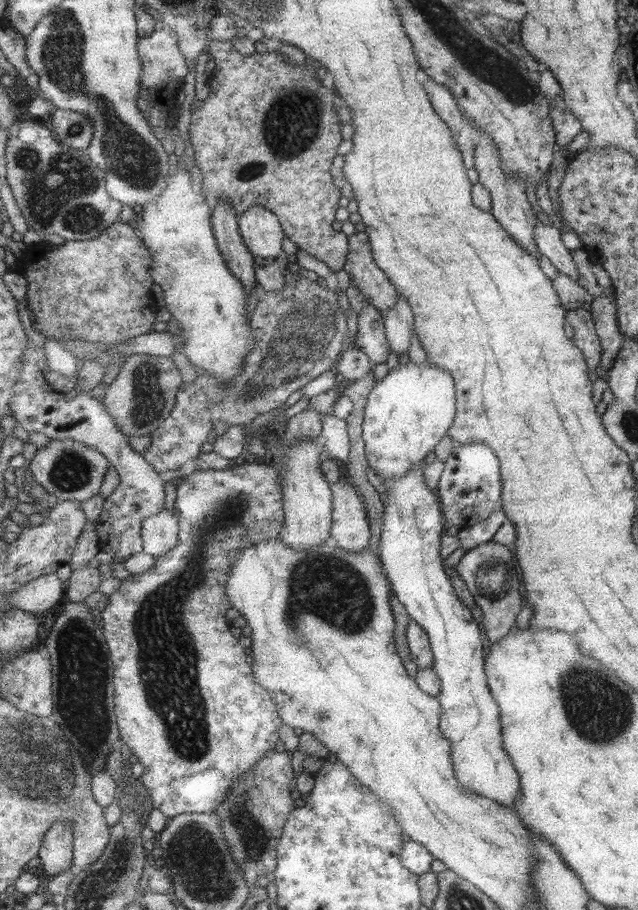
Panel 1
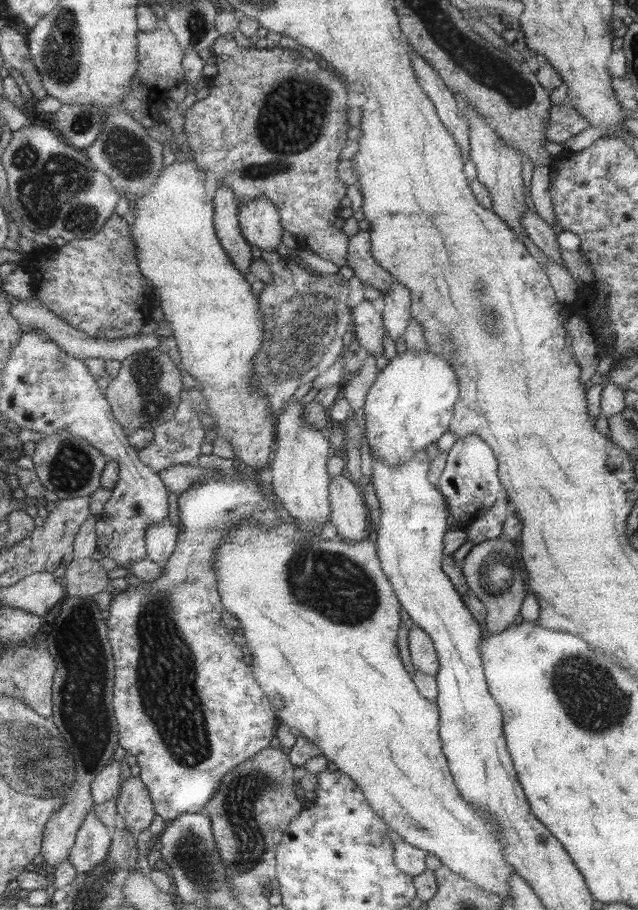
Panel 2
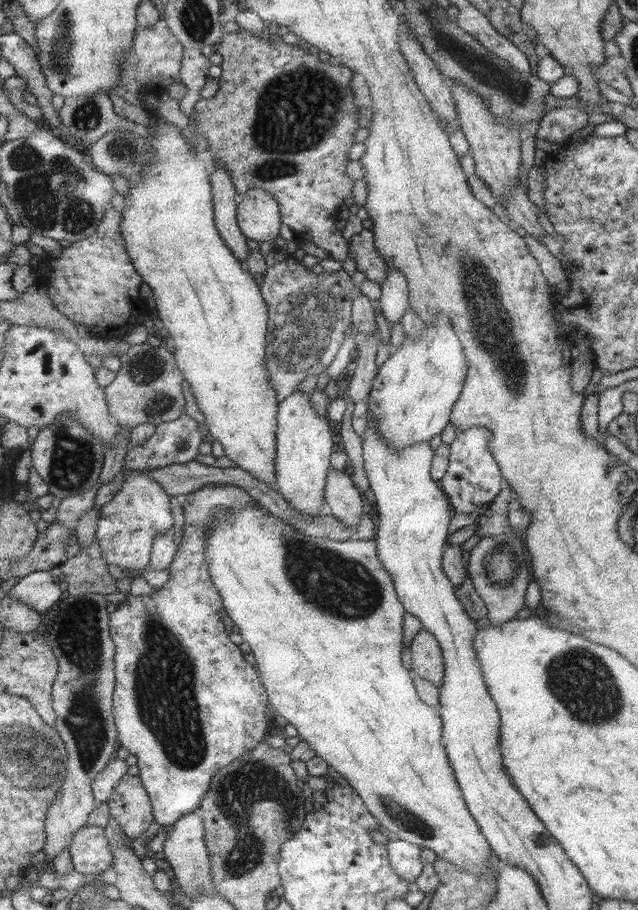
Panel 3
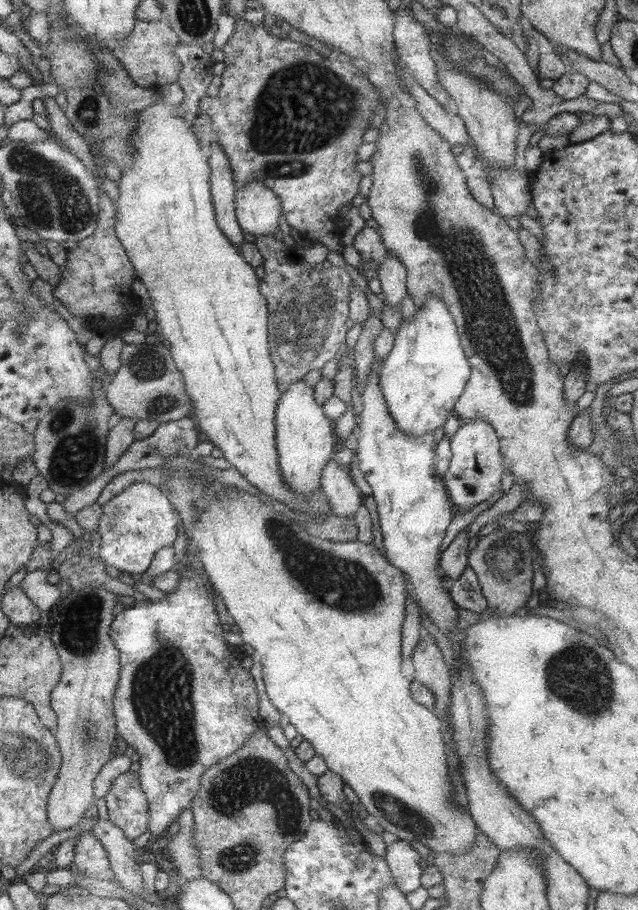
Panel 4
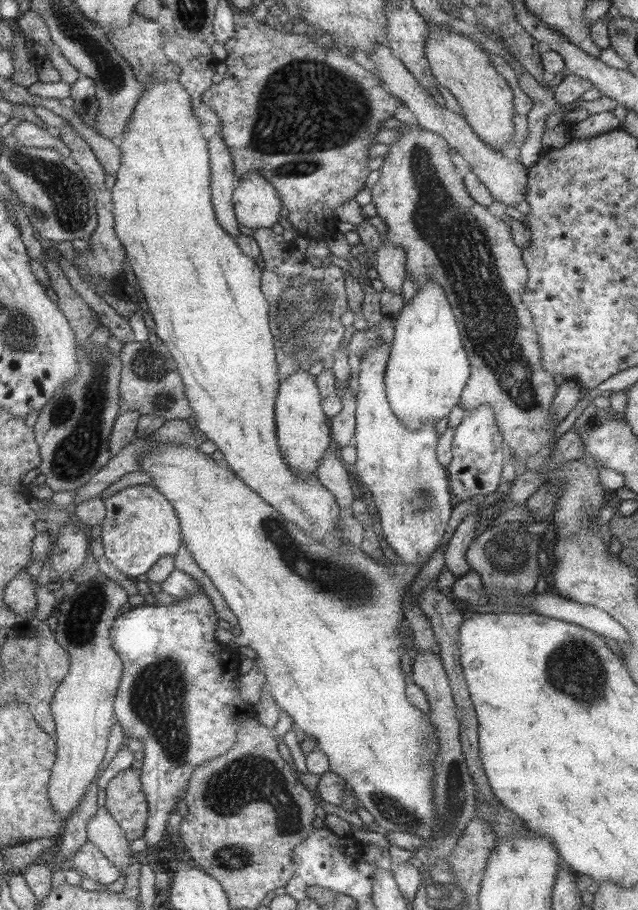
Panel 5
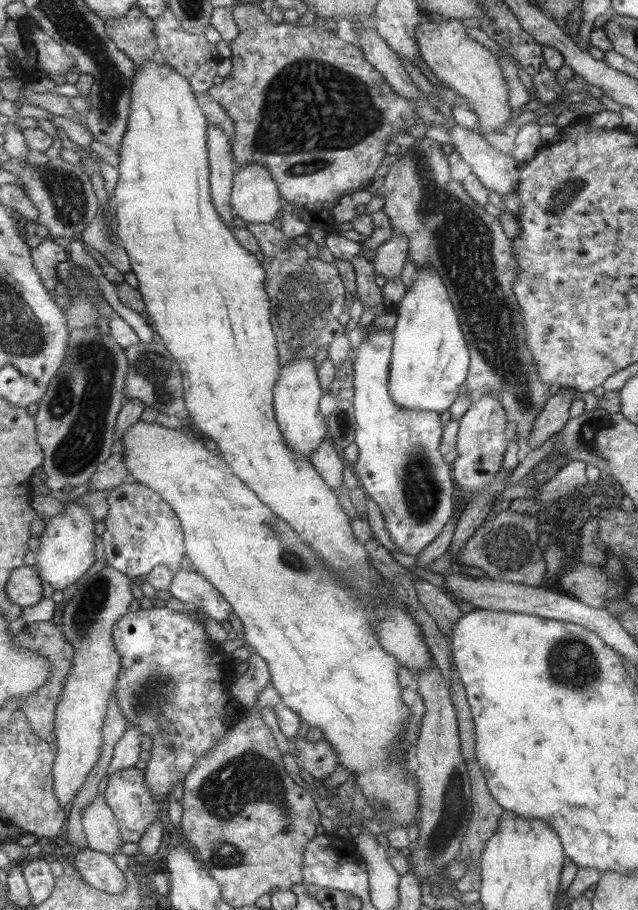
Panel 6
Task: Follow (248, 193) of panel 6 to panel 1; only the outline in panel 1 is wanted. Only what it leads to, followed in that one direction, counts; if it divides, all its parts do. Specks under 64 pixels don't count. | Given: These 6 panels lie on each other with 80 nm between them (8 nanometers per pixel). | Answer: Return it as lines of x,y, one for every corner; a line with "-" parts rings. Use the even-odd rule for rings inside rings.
254,204
238,216
238,221
245,246
253,256
259,256
266,263
277,258
281,252
283,232
275,214

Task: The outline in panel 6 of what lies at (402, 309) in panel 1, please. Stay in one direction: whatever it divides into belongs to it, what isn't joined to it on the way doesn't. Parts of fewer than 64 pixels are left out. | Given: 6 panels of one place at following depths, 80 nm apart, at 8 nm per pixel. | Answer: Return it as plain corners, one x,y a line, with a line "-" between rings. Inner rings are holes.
391,233
389,240
375,250
372,265
377,275
387,280
395,280
401,274
408,251
408,242
402,234

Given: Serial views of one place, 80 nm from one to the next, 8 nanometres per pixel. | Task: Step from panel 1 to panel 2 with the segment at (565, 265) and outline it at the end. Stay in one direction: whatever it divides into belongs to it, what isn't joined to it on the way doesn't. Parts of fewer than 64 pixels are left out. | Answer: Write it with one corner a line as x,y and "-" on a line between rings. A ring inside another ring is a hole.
527,207
525,213
521,216
521,224
525,227
529,240
537,246
546,258
563,265
556,234
551,229
552,226
541,219
537,213
528,210

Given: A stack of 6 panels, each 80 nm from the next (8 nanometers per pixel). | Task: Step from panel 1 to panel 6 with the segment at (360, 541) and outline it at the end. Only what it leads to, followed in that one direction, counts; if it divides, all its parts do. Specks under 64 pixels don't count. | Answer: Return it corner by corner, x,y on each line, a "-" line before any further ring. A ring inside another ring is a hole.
324,440
317,449
312,452
309,458
316,469
316,473
320,475
324,482
334,491
334,488
341,486
341,472
346,464
340,455
340,451
335,446

